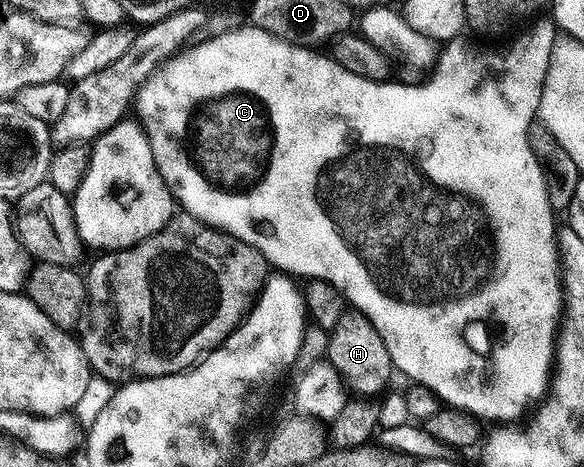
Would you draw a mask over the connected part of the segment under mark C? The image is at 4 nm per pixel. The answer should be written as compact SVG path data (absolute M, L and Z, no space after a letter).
M545 18L538 24L533 24L510 48L505 48L502 52L496 52L493 48L480 48L477 44L472 44L469 40L453 38L448 41L446 48L440 49L428 73L429 81L426 84L393 84L394 82L382 82L380 80L368 80L359 78L359 74L351 74L351 70L343 70L333 61L332 55L323 53L321 50L303 48L299 44L292 44L283 36L278 36L262 28L244 26L231 30L229 33L219 34L218 37L211 37L201 44L186 46L176 55L162 60L161 64L154 69L140 88L135 93L135 113L136 119L142 128L145 129L145 136L149 139L151 154L155 154L155 166L159 174L165 179L165 185L172 190L174 201L181 204L188 215L202 220L204 224L211 228L220 228L221 231L231 234L236 240L247 242L259 254L265 256L266 261L274 269L288 274L294 278L305 276L309 280L326 280L335 290L339 290L341 295L356 311L369 319L371 326L379 330L379 338L383 338L383 346L387 346L387 354L391 354L391 362L398 373L406 376L406 381L414 384L422 384L431 389L437 395L437 399L442 405L450 408L457 408L460 412L467 412L471 416L476 416L482 421L493 420L491 422L510 421L521 408L521 406L542 386L544 385L549 357L551 354L551 320L553 318L553 295L559 292L559 262L558 250L555 243L555 227L553 228L553 212L549 209L550 195L545 191L544 173L540 163L529 146L529 126L534 123L536 115L536 100L540 96L540 83L544 79L544 71L548 64L549 50L553 40L556 39L557 32L552 19Z

